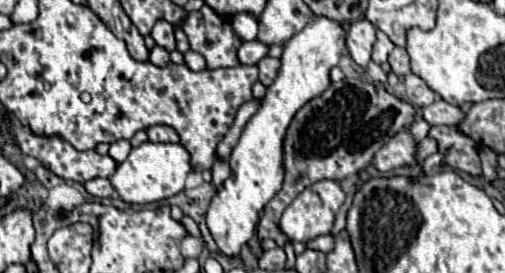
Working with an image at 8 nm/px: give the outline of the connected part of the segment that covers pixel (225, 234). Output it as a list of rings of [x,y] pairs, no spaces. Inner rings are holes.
[[[315,17],[313,23],[309,23],[301,33],[293,35],[293,39],[285,45],[279,73],[267,87],[267,95],[263,97],[259,111],[245,125],[241,139],[229,159],[231,175],[225,179],[207,211],[207,227],[223,255],[237,257],[241,253],[243,245],[247,245],[257,233],[263,207],[281,191],[285,177],[283,141],[287,129],[295,113],[329,87],[329,71],[339,63],[345,37],[347,31],[341,23],[327,17]]]

